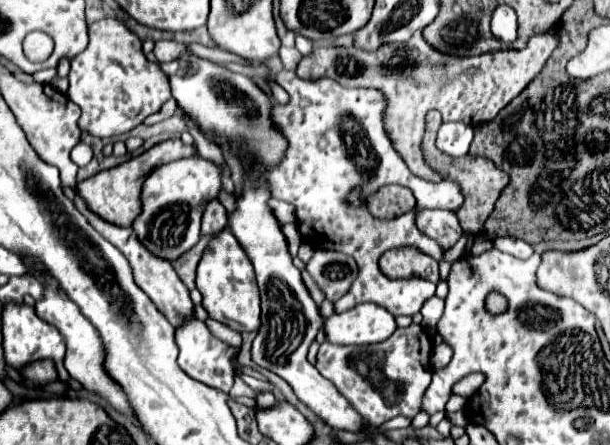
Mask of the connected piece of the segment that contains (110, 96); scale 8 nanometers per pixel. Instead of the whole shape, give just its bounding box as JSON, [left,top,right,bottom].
[68,18,170,138]

